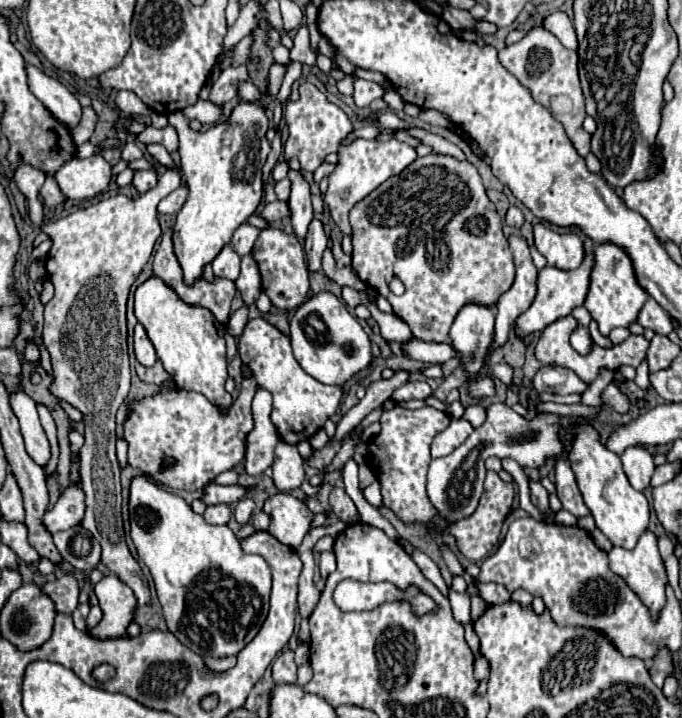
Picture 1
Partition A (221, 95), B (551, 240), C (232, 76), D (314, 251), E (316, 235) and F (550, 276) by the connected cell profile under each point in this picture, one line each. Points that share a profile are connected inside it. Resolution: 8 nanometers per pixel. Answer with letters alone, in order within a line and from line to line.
A C
B
D E
F

